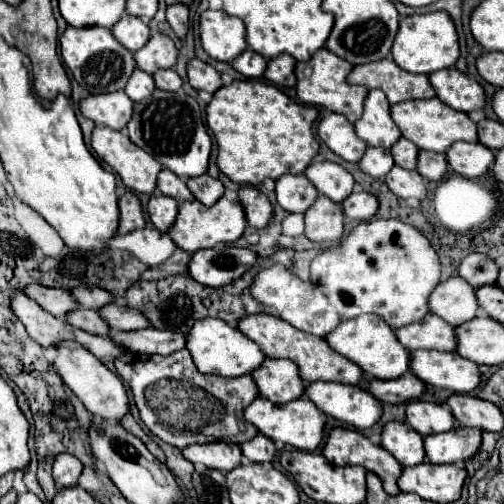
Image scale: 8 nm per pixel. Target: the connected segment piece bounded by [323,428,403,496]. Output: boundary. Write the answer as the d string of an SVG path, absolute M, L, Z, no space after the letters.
M331 430L323 448L323 456L335 466L359 464L381 478L387 494L395 496L401 492L397 486L397 478L401 476L403 466L383 446L375 446L367 436L357 430Z

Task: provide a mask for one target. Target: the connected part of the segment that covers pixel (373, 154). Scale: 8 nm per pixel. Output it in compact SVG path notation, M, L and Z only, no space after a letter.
M369 148L365 152L365 156L359 162L361 170L377 180L385 178L385 174L395 166L393 156L389 154L389 150L377 150L377 148Z

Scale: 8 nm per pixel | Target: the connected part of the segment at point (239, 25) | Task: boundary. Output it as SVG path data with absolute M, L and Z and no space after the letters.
M205 10L201 14L201 44L205 52L223 62L231 62L247 50L245 26L239 18L227 16L223 10Z

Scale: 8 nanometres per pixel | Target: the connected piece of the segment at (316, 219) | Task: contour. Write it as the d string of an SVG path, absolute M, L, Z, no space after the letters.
M323 194L305 212L305 236L313 242L339 240L343 236L345 214L339 204L329 202Z

